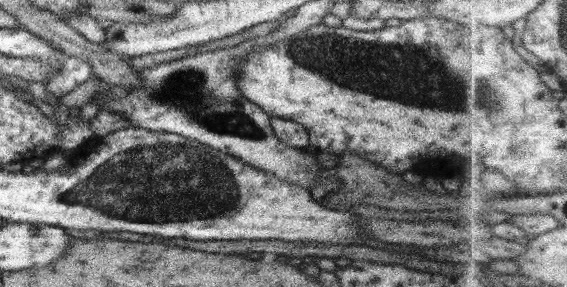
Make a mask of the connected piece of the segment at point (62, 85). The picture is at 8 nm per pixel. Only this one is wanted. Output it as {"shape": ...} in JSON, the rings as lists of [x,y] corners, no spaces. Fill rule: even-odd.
{"shape":[[[64,57],[60,70],[44,85],[48,92],[60,98],[86,82],[92,75],[92,65],[88,61],[78,57]]]}

